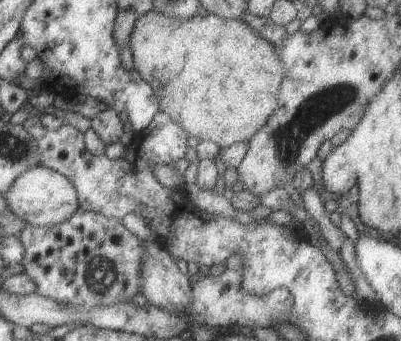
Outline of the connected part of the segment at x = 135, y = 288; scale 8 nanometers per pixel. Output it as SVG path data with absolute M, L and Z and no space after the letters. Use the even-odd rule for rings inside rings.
M77 208L77 213L59 225L51 227L28 225L19 235L25 244L26 256L22 261L25 272L36 281L38 293L57 303L77 307L103 307L131 303L132 297L141 293L141 257L143 241L130 233L121 223L121 218L105 217L94 211Z

